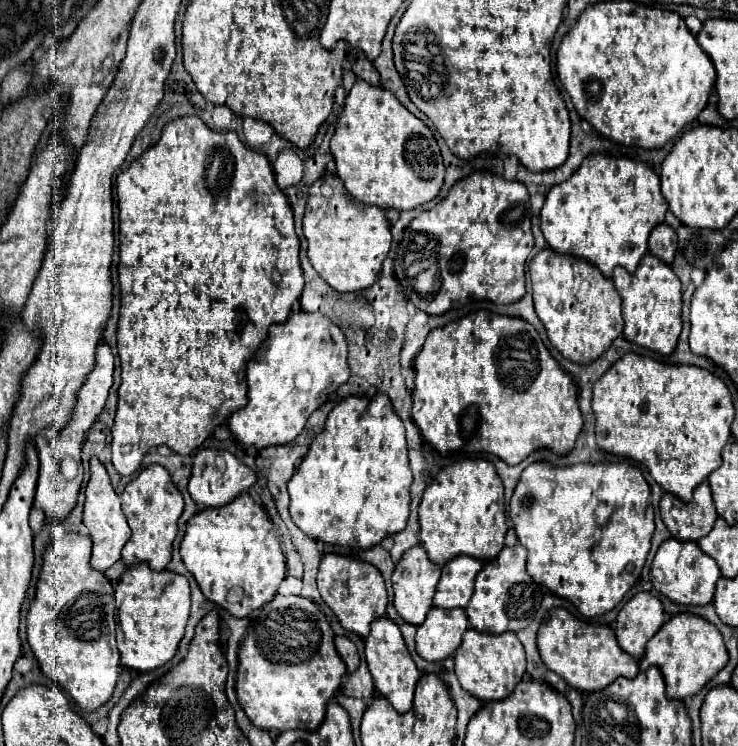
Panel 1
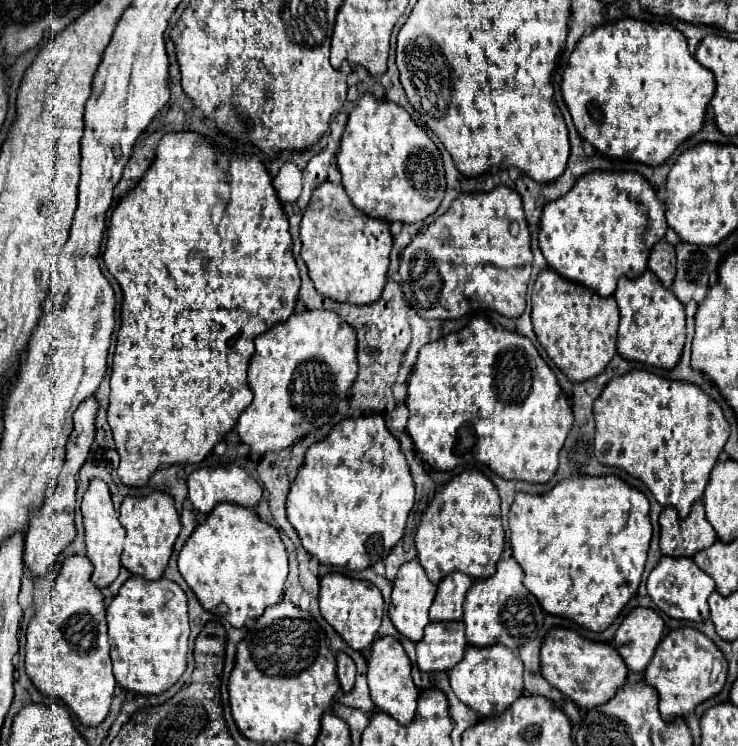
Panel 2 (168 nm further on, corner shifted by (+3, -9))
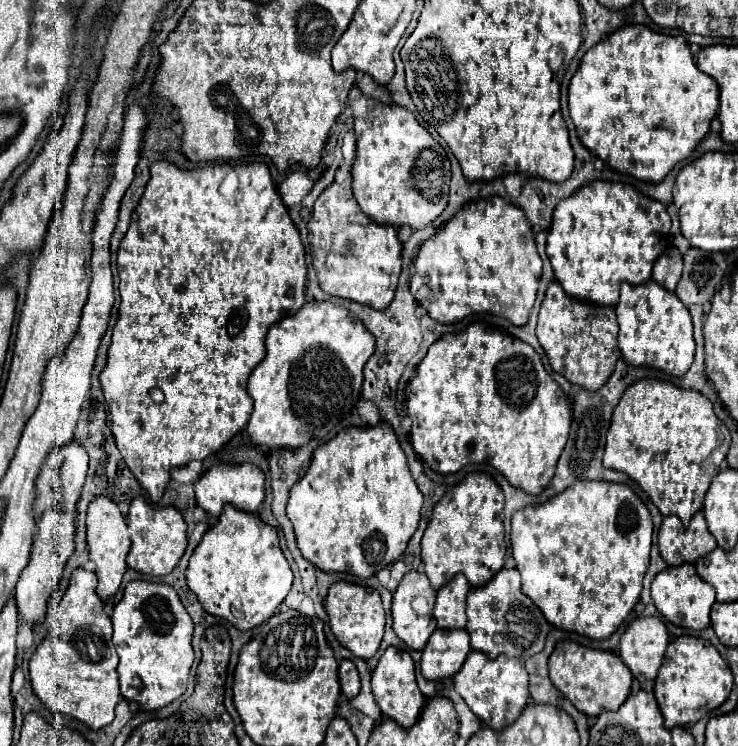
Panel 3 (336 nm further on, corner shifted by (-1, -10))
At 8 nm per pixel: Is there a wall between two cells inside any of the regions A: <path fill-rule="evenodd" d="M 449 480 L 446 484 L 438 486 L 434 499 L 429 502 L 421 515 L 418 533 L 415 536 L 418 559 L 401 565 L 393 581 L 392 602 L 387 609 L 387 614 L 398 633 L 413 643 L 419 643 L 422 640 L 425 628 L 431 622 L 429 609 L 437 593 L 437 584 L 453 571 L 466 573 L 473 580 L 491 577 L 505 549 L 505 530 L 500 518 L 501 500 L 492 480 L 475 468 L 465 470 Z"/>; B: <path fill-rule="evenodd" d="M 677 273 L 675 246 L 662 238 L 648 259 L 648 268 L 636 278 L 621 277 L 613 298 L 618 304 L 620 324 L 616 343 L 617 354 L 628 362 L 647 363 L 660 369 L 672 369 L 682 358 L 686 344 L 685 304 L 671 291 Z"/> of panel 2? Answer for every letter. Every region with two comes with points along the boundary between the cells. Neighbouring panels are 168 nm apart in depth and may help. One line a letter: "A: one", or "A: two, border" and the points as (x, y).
A: two, border (417, 559), (427, 578), (436, 585)
B: two, border (647, 270), (659, 281), (670, 289)

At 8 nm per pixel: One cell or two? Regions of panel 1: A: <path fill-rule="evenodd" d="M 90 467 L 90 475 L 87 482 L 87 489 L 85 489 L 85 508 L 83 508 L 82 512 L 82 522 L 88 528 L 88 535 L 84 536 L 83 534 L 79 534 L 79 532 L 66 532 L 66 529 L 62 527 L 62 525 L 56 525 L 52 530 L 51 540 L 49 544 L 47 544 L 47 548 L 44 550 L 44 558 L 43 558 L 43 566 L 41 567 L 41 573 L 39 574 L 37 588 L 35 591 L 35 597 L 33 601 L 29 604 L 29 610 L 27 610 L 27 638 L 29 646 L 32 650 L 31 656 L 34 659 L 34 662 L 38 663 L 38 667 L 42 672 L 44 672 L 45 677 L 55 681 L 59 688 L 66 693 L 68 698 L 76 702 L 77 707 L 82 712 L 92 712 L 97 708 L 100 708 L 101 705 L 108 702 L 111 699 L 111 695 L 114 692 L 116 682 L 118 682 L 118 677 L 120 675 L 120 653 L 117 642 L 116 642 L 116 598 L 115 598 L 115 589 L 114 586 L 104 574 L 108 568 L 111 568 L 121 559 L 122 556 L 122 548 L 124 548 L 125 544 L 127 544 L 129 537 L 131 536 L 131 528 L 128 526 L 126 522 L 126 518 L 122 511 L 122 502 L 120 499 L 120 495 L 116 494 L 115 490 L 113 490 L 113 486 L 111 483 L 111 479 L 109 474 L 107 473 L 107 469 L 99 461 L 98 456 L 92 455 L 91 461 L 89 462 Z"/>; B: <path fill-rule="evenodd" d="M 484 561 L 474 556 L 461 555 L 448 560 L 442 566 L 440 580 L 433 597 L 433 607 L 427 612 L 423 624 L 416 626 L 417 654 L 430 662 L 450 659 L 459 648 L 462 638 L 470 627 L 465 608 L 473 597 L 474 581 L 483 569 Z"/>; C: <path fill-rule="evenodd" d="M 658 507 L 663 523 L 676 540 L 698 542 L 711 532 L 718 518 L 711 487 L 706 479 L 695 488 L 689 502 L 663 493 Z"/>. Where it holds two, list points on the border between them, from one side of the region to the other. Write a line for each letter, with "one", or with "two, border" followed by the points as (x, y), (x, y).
A: two, border (89, 534), (91, 540), (89, 562), (96, 569), (103, 572)
B: two, border (433, 606), (443, 608), (461, 607), (463, 609)
C: one

